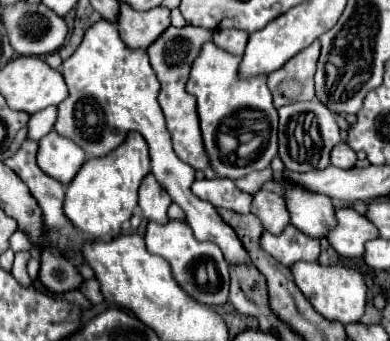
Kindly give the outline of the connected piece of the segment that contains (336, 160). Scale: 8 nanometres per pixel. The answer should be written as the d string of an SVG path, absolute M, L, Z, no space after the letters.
M337 143L333 149L331 149L331 165L339 167L339 169L351 169L357 161L357 155L353 149L347 147L347 143Z

